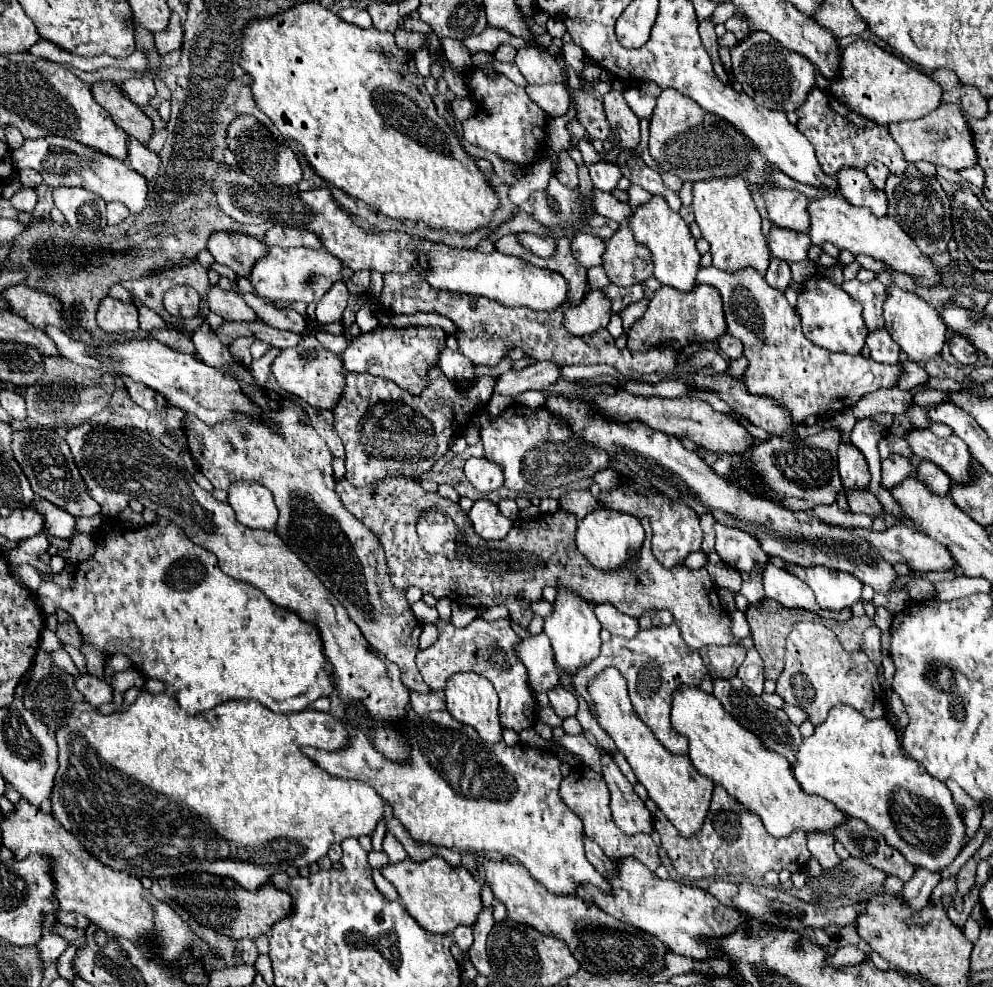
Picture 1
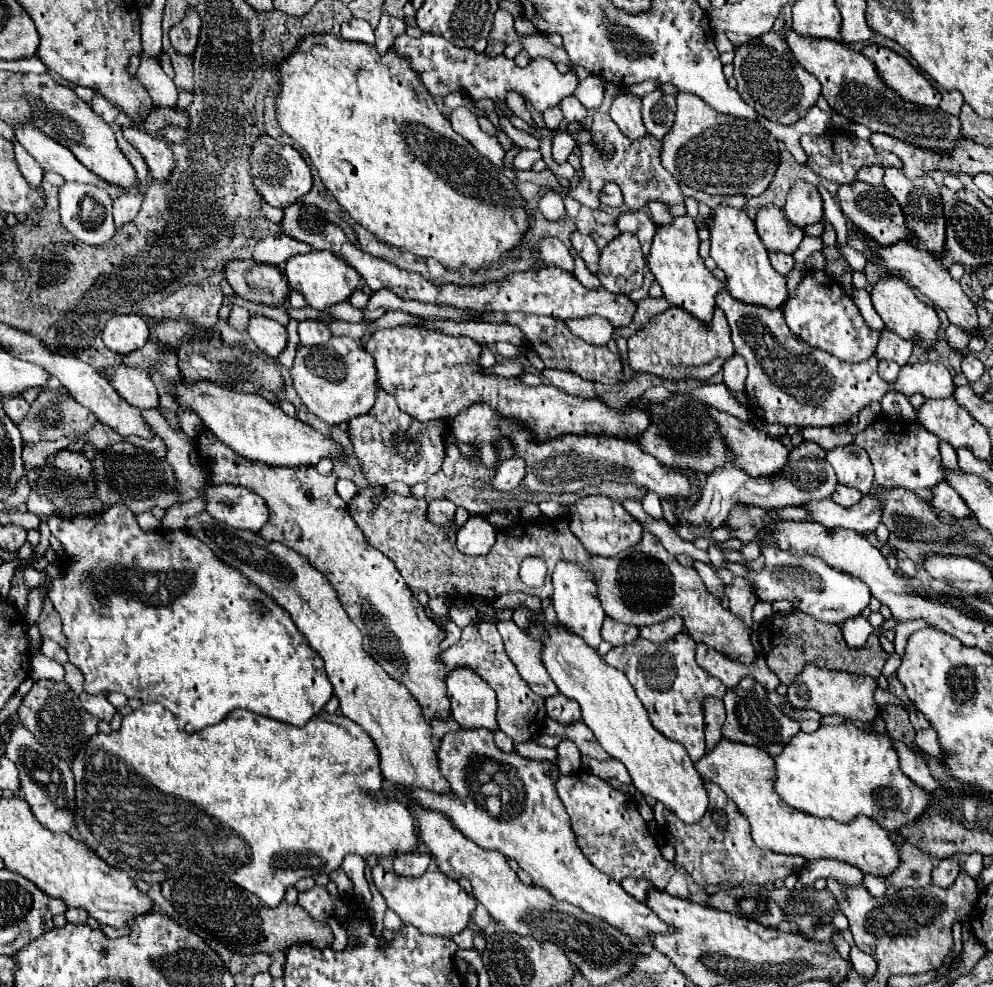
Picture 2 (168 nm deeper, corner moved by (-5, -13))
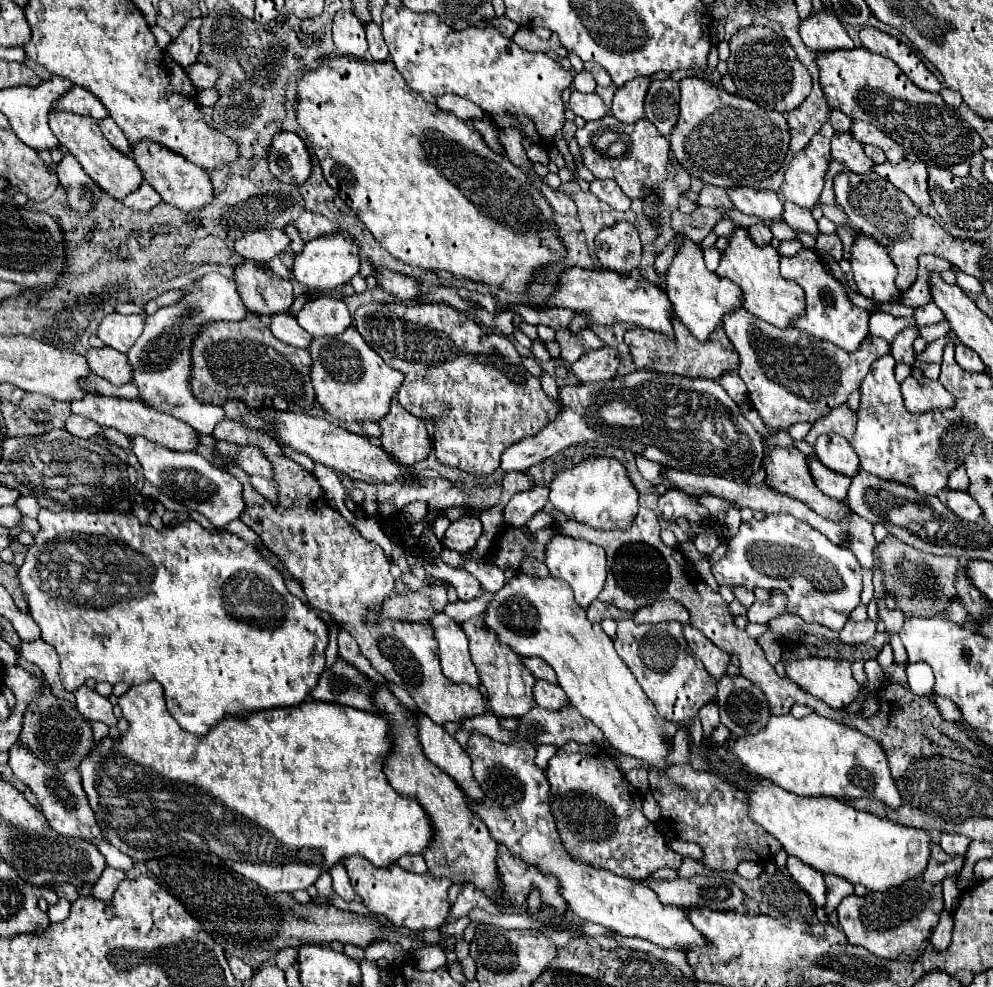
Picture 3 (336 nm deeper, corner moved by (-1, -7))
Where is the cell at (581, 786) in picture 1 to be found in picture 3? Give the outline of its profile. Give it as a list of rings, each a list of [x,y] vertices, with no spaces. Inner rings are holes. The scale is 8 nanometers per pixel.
[[[566,744],[550,760],[546,776],[558,834],[576,860],[636,882],[658,868],[680,868],[682,856],[666,846],[664,836],[642,814],[642,794],[630,786],[606,748]]]

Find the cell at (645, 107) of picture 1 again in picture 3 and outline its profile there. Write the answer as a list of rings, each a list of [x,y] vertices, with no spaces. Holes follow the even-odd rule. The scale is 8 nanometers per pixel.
[[[670,78],[662,82],[652,82],[646,92],[644,100],[646,120],[650,120],[662,136],[668,136],[678,120],[678,100],[680,100],[678,82]]]

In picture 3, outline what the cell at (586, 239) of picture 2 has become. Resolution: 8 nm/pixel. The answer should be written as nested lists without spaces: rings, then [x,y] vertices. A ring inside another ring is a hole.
[[[540,182],[540,188],[542,188],[544,198],[550,202],[550,206],[554,208],[556,214],[576,216],[576,206],[574,206],[574,202],[572,202],[566,194],[562,194],[562,192],[558,192],[558,190],[552,190],[550,186],[544,186],[542,182]]]

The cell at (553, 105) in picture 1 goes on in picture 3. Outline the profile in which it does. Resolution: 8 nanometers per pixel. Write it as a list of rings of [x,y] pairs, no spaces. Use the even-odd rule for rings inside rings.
[[[574,90],[568,102],[570,102],[570,110],[576,116],[582,116],[586,122],[588,120],[598,120],[598,118],[608,114],[608,108],[604,106],[602,98],[596,96],[596,94],[582,94],[582,92]]]

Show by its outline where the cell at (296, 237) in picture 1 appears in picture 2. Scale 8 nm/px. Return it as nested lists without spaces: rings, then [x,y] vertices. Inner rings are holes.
[[[280,234],[280,236],[266,236],[264,240],[260,240],[254,248],[252,258],[256,262],[262,262],[262,264],[282,266],[282,264],[286,264],[288,258],[298,256],[298,254],[306,254],[310,250],[312,248],[308,244],[304,244],[300,240],[294,240],[286,234]]]

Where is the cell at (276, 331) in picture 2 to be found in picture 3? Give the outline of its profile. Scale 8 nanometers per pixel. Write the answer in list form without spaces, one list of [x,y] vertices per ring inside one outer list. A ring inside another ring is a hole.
[[[272,314],[270,316],[270,326],[268,330],[282,340],[284,344],[290,346],[298,346],[298,348],[306,348],[312,340],[312,336],[308,336],[296,322],[296,318],[290,318],[288,314]]]

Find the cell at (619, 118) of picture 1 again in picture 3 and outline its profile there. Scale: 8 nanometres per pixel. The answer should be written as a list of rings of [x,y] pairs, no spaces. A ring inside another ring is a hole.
[[[638,78],[638,80],[632,80],[630,84],[620,86],[614,94],[610,114],[624,124],[634,124],[636,120],[642,120],[644,96],[646,96],[648,84],[650,84],[648,78]]]

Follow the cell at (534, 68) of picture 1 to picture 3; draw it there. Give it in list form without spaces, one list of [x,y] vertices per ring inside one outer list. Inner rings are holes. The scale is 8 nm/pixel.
[[[386,6],[382,10],[382,34],[390,50],[390,58],[396,66],[396,70],[404,76],[406,84],[430,98],[438,98],[442,94],[458,94],[474,104],[478,104],[484,112],[494,116],[494,122],[502,126],[514,126],[524,136],[528,136],[534,144],[548,146],[554,140],[554,134],[564,124],[564,106],[560,100],[560,94],[564,88],[572,84],[572,74],[560,64],[556,64],[548,54],[544,52],[522,52],[514,40],[504,38],[498,34],[496,28],[466,28],[462,32],[452,30],[450,26],[442,24],[438,16],[430,14],[414,14],[408,8],[392,8]]]

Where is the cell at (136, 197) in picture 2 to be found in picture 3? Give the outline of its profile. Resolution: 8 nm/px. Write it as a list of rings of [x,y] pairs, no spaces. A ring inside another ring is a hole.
[[[140,184],[138,190],[130,192],[126,198],[122,198],[120,202],[132,210],[150,210],[154,208],[162,198],[158,196],[158,192],[154,192],[154,188],[150,188],[150,184]]]

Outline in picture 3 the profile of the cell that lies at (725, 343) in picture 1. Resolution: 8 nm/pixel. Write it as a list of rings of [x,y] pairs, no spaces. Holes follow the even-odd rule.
[[[726,372],[726,374],[722,374],[722,376],[718,378],[718,384],[720,384],[722,388],[726,388],[726,394],[728,394],[732,400],[736,400],[736,404],[746,402],[746,396],[748,396],[746,384],[742,384],[742,378],[740,378],[736,372]]]

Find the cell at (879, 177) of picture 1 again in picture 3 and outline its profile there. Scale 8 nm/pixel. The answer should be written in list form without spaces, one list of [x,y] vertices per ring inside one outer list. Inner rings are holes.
[[[834,132],[832,158],[842,162],[850,172],[856,174],[866,174],[874,166],[874,162],[864,154],[862,144],[850,132]]]

